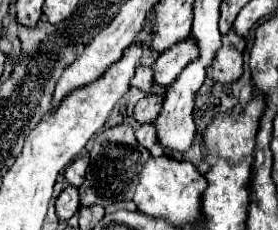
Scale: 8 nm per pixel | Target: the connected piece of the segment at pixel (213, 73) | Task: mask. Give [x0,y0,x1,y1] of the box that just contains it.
[207,30,245,84]

